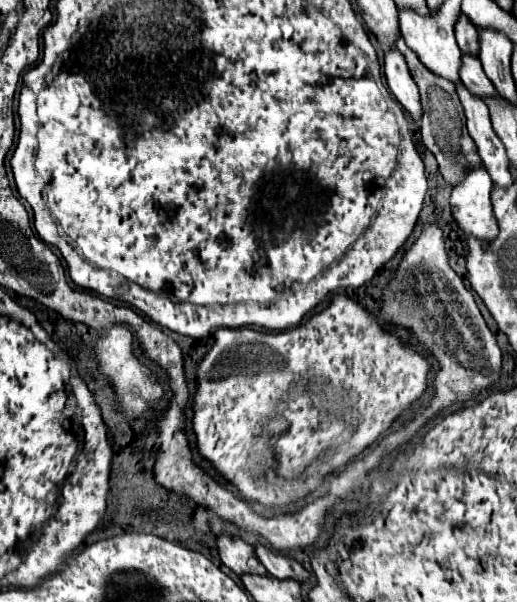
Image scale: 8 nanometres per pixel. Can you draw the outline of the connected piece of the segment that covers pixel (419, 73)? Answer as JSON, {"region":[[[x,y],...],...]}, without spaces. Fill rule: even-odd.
{"region":[[[399,38],[397,44],[399,52],[405,56],[405,62],[409,66],[409,72],[413,76],[413,80],[417,82],[419,90],[421,90],[421,104],[423,104],[423,120],[421,120],[421,138],[423,144],[427,146],[427,150],[433,152],[433,156],[439,162],[439,172],[445,178],[445,182],[449,186],[457,186],[457,182],[461,180],[461,174],[465,170],[473,170],[473,166],[481,166],[481,158],[477,154],[475,142],[473,138],[467,134],[465,128],[465,114],[463,114],[463,106],[459,102],[459,96],[455,92],[455,86],[451,86],[445,78],[435,76],[433,72],[429,72],[419,58],[407,48],[405,40]],[[461,138],[467,138],[467,142],[463,144]]]}

